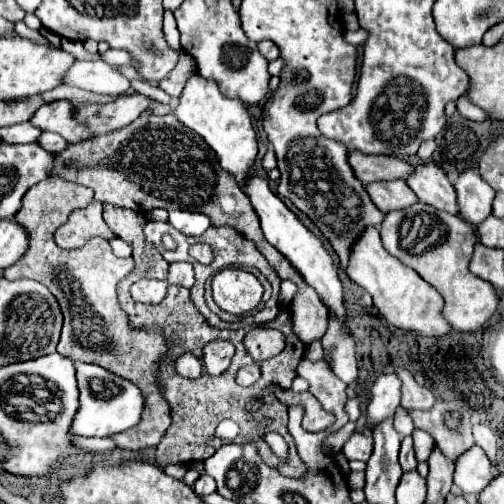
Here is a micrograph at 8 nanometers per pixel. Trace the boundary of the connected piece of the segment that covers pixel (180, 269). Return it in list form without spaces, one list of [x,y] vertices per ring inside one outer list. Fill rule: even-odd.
[[[175,263],[175,279],[179,279],[179,285],[191,287],[193,285],[193,267],[189,263]]]

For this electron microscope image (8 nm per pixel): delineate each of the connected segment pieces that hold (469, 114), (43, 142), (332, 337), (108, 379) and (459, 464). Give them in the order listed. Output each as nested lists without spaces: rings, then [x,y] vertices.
[[[461,97],[461,99],[457,101],[457,111],[459,111],[465,119],[469,119],[469,121],[477,121],[477,123],[487,123],[487,121],[491,121],[485,111],[481,111],[481,109],[475,107],[475,105],[471,105],[465,97]]]
[[[41,133],[41,137],[37,139],[37,143],[45,149],[45,151],[49,151],[49,153],[59,153],[59,151],[63,151],[69,143],[61,137],[61,135],[55,135],[55,133]]]
[[[329,311],[328,328],[321,338],[322,346],[333,350],[331,354],[332,371],[347,385],[358,377],[357,360],[355,358],[355,343],[350,335],[343,333],[341,324]]]
[[[75,363],[77,387],[79,387],[79,409],[73,415],[69,433],[81,437],[109,437],[111,433],[125,431],[139,423],[143,411],[141,391],[127,379],[111,375],[107,369],[91,363]]]
[[[473,445],[469,451],[459,455],[455,461],[453,483],[463,493],[481,493],[483,487],[491,481],[491,461],[487,459],[485,451]]]

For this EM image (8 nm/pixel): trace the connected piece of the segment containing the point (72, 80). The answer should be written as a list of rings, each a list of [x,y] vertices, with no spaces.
[[[75,61],[63,77],[63,83],[99,95],[123,95],[131,89],[131,81],[103,61]]]

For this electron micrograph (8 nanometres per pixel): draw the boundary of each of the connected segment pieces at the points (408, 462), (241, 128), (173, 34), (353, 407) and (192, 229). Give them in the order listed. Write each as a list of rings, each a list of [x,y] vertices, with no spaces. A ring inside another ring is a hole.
[[[403,437],[403,441],[401,441],[399,463],[401,463],[401,469],[405,473],[413,471],[417,467],[417,459],[415,459],[415,453],[413,453],[413,439],[411,437]]]
[[[191,75],[191,79],[183,89],[181,101],[175,109],[175,115],[185,127],[199,133],[205,139],[205,143],[211,145],[211,149],[217,153],[221,167],[243,187],[245,181],[253,175],[253,165],[259,151],[257,135],[253,131],[251,117],[245,105],[235,99],[223,97],[219,93],[219,87],[215,87],[211,79],[203,79],[201,75]]]
[[[165,11],[163,33],[165,33],[165,41],[167,41],[167,45],[169,45],[173,51],[183,53],[183,47],[179,45],[179,31],[177,31],[177,25],[175,25],[175,19],[173,19],[173,13],[171,13],[171,11]]]
[[[349,397],[349,399],[347,399],[347,403],[345,403],[345,413],[349,415],[349,421],[357,421],[357,417],[361,415],[359,407],[361,407],[361,399],[357,399],[357,397]]]
[[[171,211],[169,223],[187,237],[201,235],[211,225],[209,219],[203,217],[203,213],[187,213],[187,211]]]

